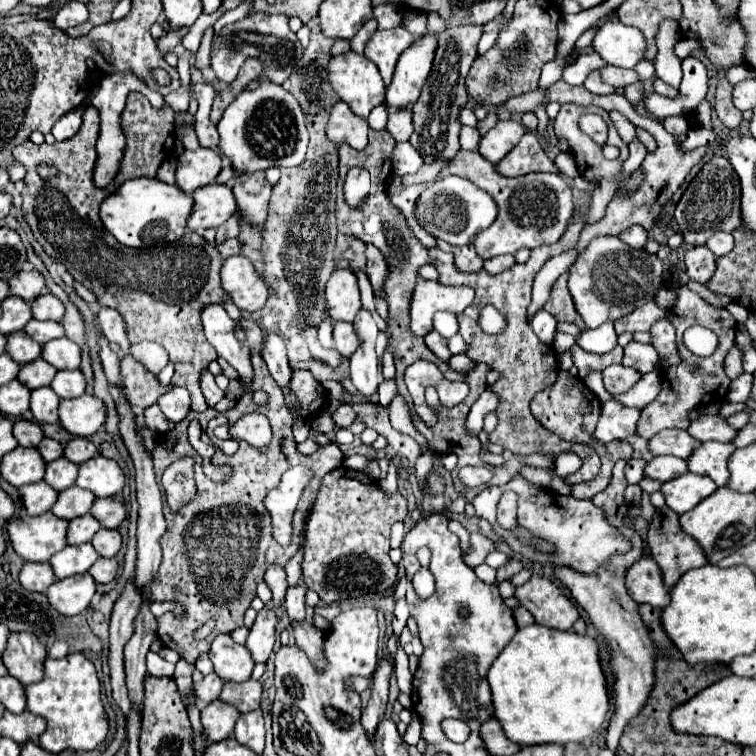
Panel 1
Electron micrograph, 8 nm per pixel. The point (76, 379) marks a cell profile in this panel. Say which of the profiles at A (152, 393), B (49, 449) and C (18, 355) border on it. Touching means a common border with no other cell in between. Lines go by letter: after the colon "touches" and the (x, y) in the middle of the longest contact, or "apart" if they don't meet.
A: apart
B: apart
C: apart

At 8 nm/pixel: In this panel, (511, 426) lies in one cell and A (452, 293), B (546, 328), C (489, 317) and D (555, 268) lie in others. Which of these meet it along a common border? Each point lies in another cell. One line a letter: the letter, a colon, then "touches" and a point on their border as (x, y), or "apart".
A: touches (461, 285)
B: touches (537, 335)
C: touches (499, 312)
D: touches (534, 278)

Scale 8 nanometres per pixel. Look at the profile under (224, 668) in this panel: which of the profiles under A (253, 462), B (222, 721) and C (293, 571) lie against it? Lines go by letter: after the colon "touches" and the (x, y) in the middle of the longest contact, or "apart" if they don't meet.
A: touches (215, 637)
B: apart
C: apart

